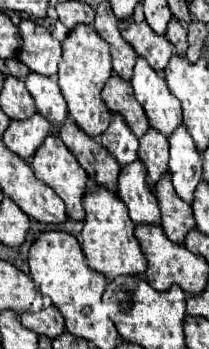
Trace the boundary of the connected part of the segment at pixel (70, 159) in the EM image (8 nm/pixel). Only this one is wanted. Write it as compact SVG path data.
M48 135L44 139L42 147L36 151L36 155L32 159L32 169L34 169L36 179L40 179L42 183L48 183L48 187L54 189L54 193L66 203L68 217L76 219L76 221L84 221L82 197L86 193L86 187L88 187L88 175L86 175L86 171L82 171L82 167L74 159L74 155L68 151L68 147L58 137Z

